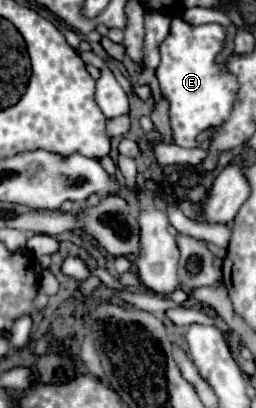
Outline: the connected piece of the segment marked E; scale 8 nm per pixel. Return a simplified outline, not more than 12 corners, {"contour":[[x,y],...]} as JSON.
{"contour":[[175,17],[157,79],[173,141],[223,123],[239,87],[217,23]]}

